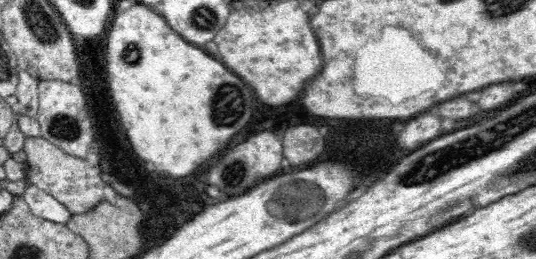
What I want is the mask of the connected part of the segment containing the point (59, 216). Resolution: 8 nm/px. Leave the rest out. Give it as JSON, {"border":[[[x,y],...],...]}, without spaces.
{"border":[[[29,181],[26,184],[26,188],[22,190],[22,197],[28,203],[31,211],[40,218],[67,224],[68,219],[71,217],[68,209],[60,206],[58,200],[51,194],[31,184]]]}

